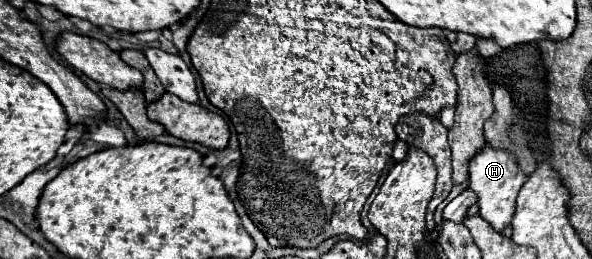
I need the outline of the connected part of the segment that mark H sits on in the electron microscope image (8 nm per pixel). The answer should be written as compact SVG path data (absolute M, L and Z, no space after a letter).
M485 145L477 157L469 161L469 189L479 195L479 215L493 225L495 231L503 231L507 225L511 225L513 211L515 211L515 199L519 189L525 183L525 175L519 169L517 157L505 149L495 149L491 145Z

